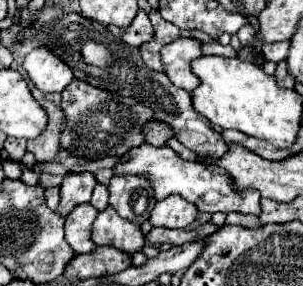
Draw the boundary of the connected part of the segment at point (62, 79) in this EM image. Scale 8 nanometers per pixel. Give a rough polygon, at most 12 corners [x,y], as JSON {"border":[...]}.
{"border":[[47,46],[23,68],[41,92],[63,92],[75,78]]}

